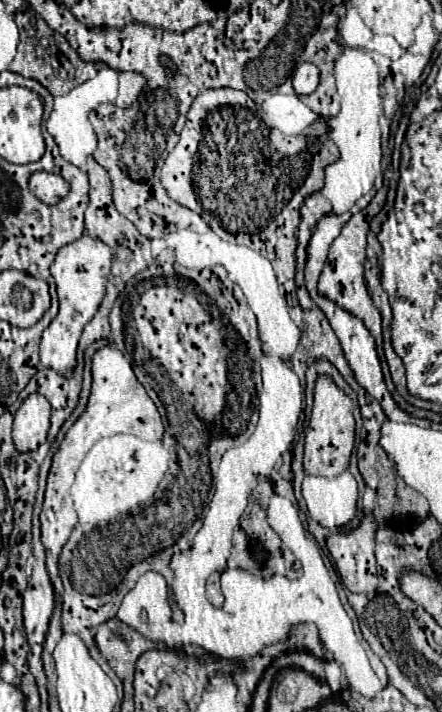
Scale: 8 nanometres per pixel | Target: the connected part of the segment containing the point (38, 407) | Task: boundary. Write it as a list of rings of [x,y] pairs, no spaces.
[[[39,393],[29,395],[21,403],[13,419],[13,445],[17,451],[35,451],[45,443],[49,433],[49,411],[51,405]]]

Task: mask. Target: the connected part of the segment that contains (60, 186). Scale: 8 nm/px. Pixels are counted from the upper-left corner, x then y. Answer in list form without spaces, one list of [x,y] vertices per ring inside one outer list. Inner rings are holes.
[[[33,173],[29,179],[31,193],[45,205],[57,205],[69,193],[69,185],[55,173]]]

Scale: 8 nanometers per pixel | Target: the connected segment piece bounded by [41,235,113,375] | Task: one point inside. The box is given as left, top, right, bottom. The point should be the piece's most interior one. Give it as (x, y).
(80, 270)

